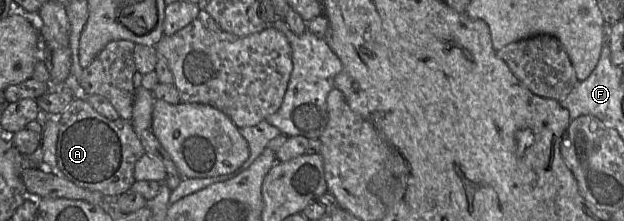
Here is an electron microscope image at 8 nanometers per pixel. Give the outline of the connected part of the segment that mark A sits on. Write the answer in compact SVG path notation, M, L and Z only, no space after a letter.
M76 96L67 108L58 116L58 140L56 160L59 175L75 185L98 191L109 199L128 191L136 181L134 168L145 154L145 149L136 135L130 120L118 118L110 120L99 114L86 100L85 96Z

